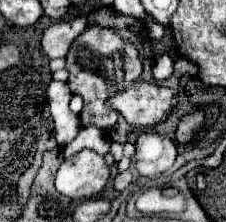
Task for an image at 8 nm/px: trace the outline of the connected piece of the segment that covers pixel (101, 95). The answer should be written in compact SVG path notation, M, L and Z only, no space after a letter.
M88 26L70 46L66 56L66 70L70 72L68 86L72 94L84 98L84 108L80 114L82 126L96 126L100 130L108 130L118 122L118 112L112 106L106 106L108 100L136 82L142 74L142 62L138 50L130 42L122 42L120 34L114 28Z

